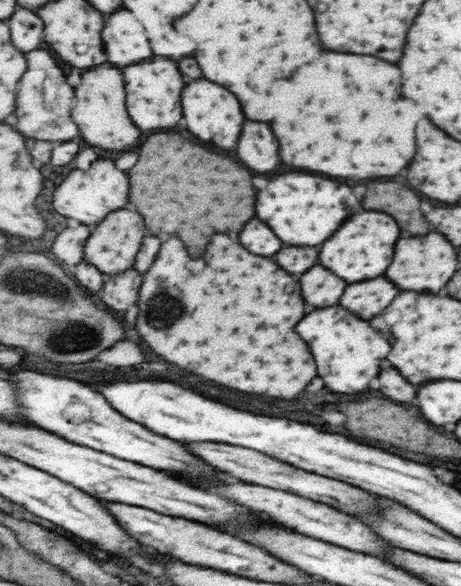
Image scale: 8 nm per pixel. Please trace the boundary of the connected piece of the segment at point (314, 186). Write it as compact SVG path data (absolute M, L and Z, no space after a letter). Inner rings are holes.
M299 172L281 174L269 180L267 186L259 190L259 202L255 202L255 216L267 222L267 226L271 226L289 246L317 246L327 240L345 218L359 212L363 212L363 208L347 186Z

